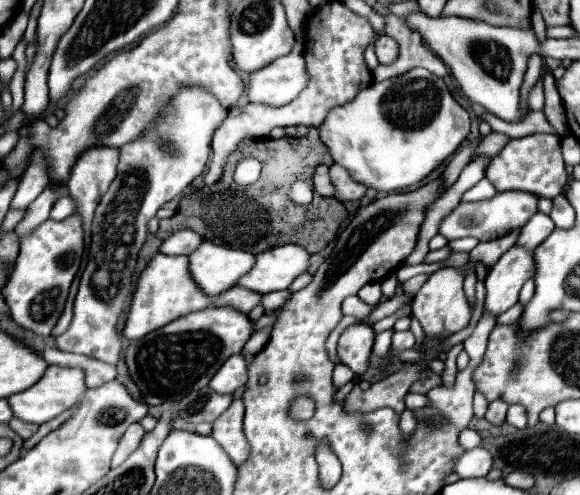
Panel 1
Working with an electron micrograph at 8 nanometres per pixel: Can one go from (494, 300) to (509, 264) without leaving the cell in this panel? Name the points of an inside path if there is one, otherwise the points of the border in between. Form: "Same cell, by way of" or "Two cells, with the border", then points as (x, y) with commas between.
Same cell, by way of (504, 281)

